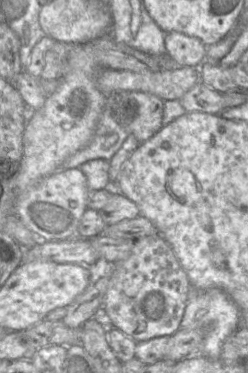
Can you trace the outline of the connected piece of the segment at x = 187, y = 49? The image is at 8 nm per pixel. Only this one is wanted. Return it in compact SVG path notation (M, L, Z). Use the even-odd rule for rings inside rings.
M179 32L165 34L166 55L181 67L199 68L206 58L207 46L197 38Z

